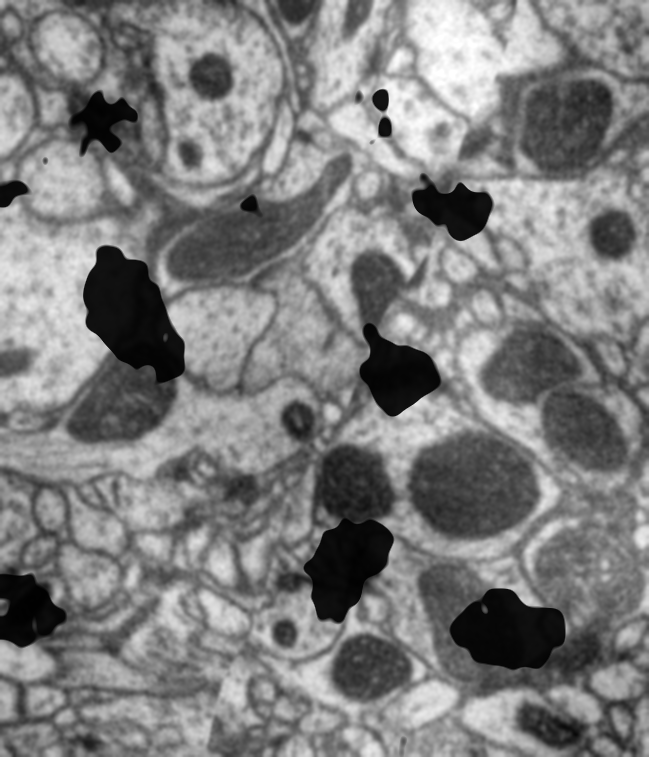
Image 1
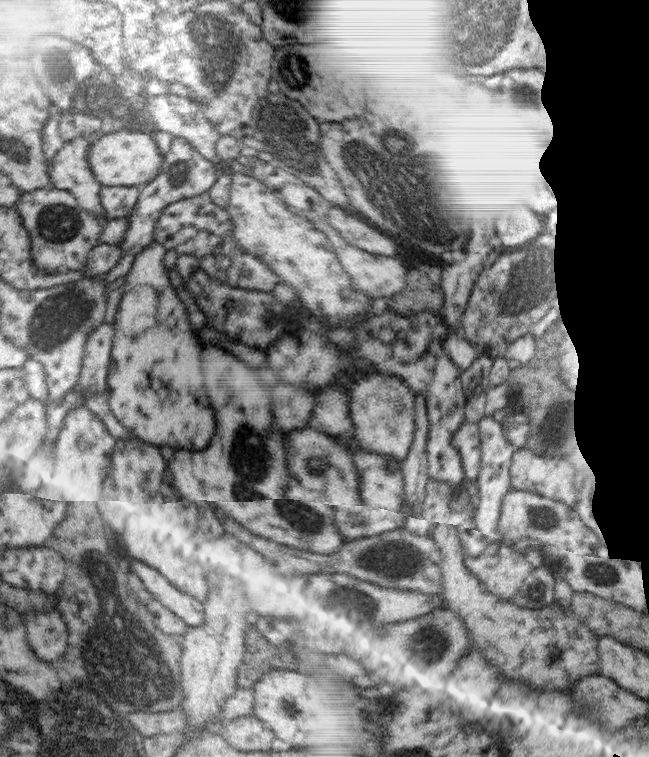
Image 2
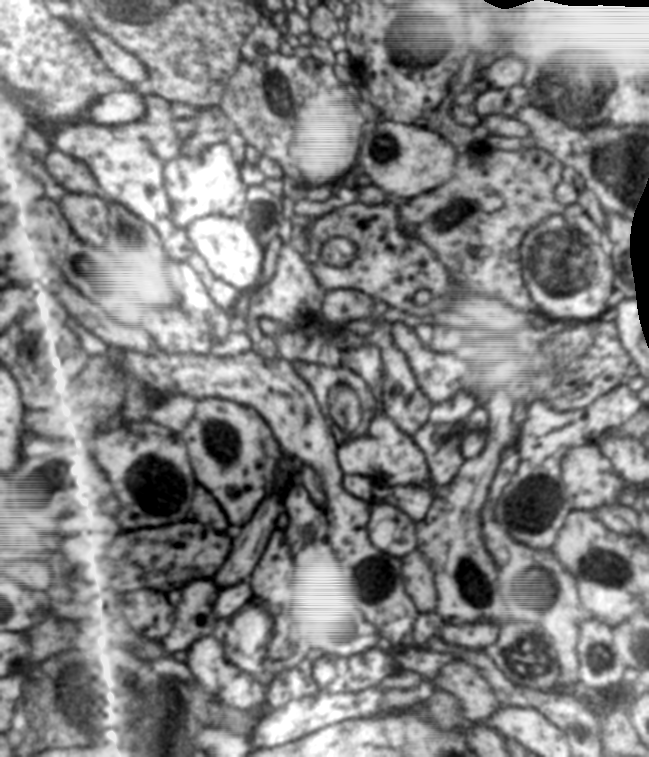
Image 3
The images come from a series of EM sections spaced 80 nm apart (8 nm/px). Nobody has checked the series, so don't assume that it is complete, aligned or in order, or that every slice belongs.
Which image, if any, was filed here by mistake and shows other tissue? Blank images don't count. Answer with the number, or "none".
1

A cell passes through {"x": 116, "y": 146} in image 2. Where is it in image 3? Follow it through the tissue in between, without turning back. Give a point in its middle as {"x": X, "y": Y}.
{"x": 230, "y": 249}

